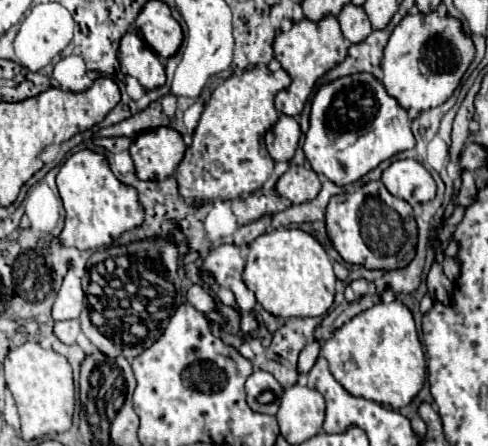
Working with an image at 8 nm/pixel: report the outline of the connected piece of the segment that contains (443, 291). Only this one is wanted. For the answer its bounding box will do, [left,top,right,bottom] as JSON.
[426,265,452,305]

